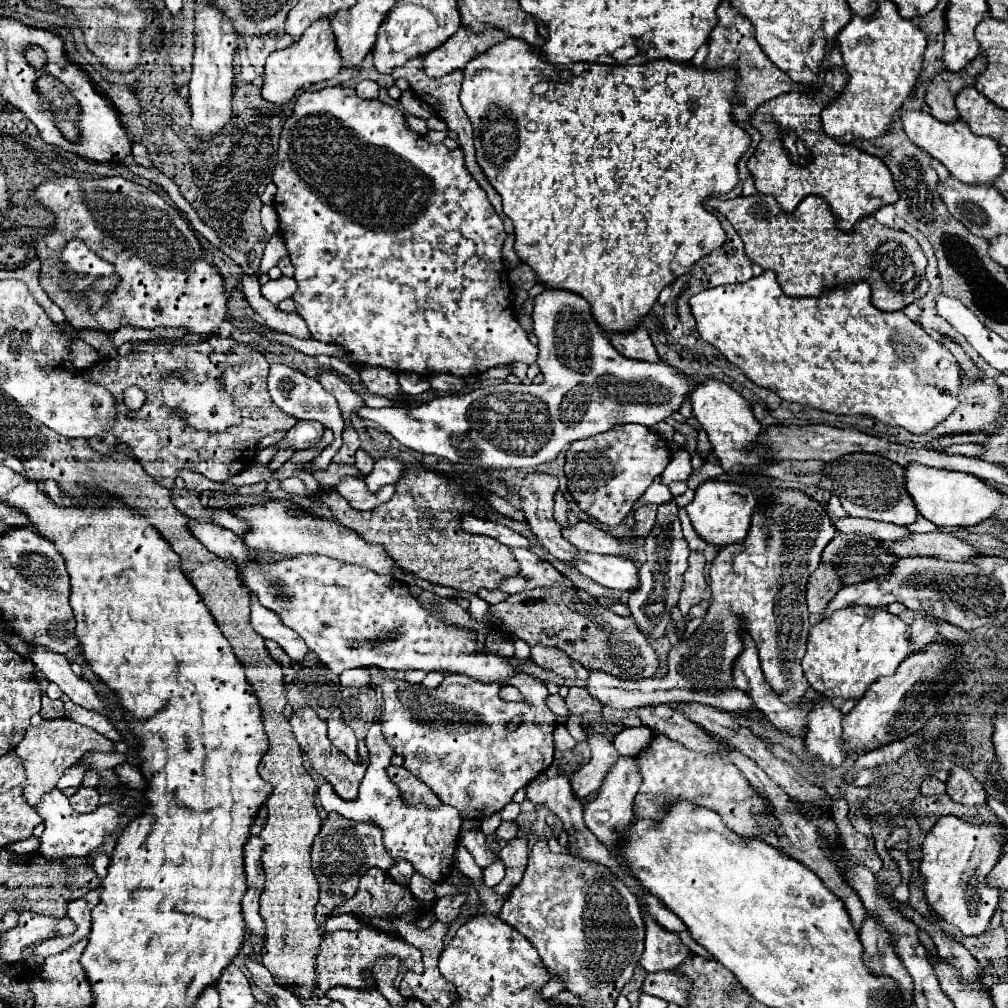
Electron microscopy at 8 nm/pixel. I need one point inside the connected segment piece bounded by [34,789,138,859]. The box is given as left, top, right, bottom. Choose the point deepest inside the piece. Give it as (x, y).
(67, 833)

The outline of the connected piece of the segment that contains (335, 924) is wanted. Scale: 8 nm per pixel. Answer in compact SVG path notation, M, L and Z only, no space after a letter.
M348 913L330 919L330 931L334 931L334 929L358 929L358 927L362 927L360 919L354 915L348 915Z

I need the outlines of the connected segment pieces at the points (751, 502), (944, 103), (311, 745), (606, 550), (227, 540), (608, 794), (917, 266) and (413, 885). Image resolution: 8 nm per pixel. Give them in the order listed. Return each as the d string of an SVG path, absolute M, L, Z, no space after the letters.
M704 481L696 489L694 501L690 501L684 511L690 517L694 531L706 541L716 547L724 547L730 543L744 543L752 515L756 511L756 497L752 487L740 483L726 483L726 481Z
M980 53L964 71L952 73L952 71L940 71L928 85L924 101L930 107L930 113L944 123L952 123L952 119L958 119L958 111L954 105L954 97L960 89L974 85L976 77L986 69L986 55Z
M310 707L294 709L294 713L290 715L290 725L292 725L292 733L294 733L296 741L300 743L302 751L308 755L308 759L310 759L312 767L316 769L316 773L320 773L332 785L332 789L336 791L338 797L342 797L346 801L356 799L358 785L360 785L360 781L364 777L366 765L352 763L340 749L336 749L332 745L332 741L328 739L328 733L326 733L326 723L316 715L314 709L310 709Z
M580 521L574 527L562 529L562 535L572 545L576 545L580 551L600 553L600 555L618 555L618 557L624 557L624 559L636 557L636 549L634 549L632 543L618 541L614 535L598 529L596 525L584 523L584 521Z
M190 519L190 531L202 541L202 545L206 549L210 549L212 553L224 557L224 559L232 559L236 563L246 563L252 561L248 557L248 551L242 543L242 539L238 535L234 535L232 531L218 527L214 523L204 523L204 521L196 521Z
M620 757L616 765L610 767L608 775L604 777L604 783L598 791L598 797L594 801L590 801L584 807L584 823L586 827L612 851L618 845L618 831L628 827L634 819L632 807L634 807L634 797L638 793L638 787L642 783L642 775L640 775L640 765L636 757Z
M762 193L750 197L738 197L732 201L708 199L708 207L722 213L732 223L736 233L742 237L746 255L752 259L752 263L758 263L762 269L774 271L782 291L790 297L818 297L826 289L866 279L872 289L872 305L876 305L880 311L900 311L906 305L914 303L916 299L924 297L928 291L928 281L924 277L926 255L918 245L918 241L904 231L884 227L874 219L874 215L868 215L868 219L860 219L860 223L856 223L856 231L848 235L836 227L828 203L816 195L804 197L802 203L792 213L782 211L774 197Z
M414 873L414 875L412 875L408 887L412 889L412 895L416 895L416 899L420 899L422 903L424 903L424 901L426 901L426 903L436 903L436 901L438 901L438 897L436 897L436 893L434 893L434 883L432 883L430 879L422 877L420 873Z

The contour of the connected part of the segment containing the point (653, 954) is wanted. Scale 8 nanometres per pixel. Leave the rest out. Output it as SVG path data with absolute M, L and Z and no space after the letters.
M644 915L644 921L646 921L646 949L640 959L644 971L656 973L678 967L684 961L684 957L690 955L690 949L680 943L676 933L664 931L648 915Z

